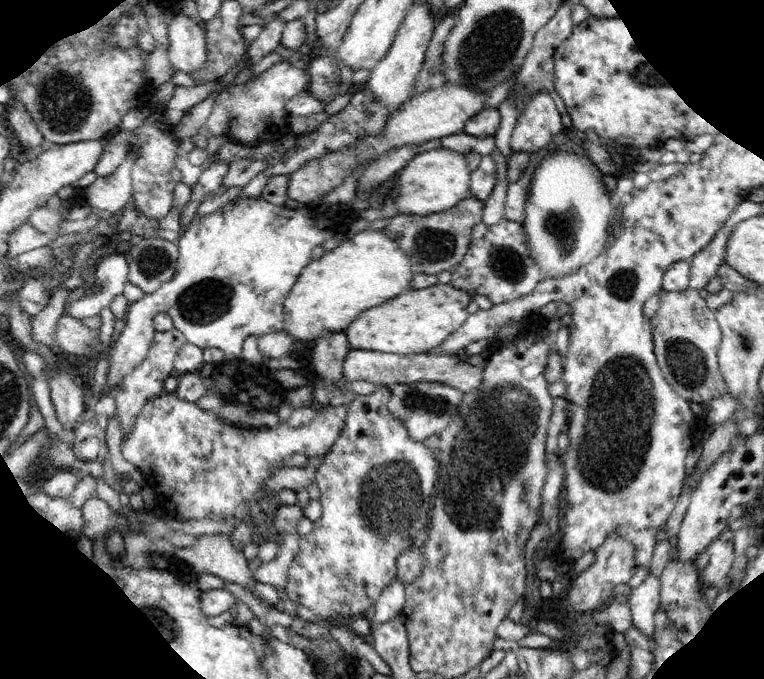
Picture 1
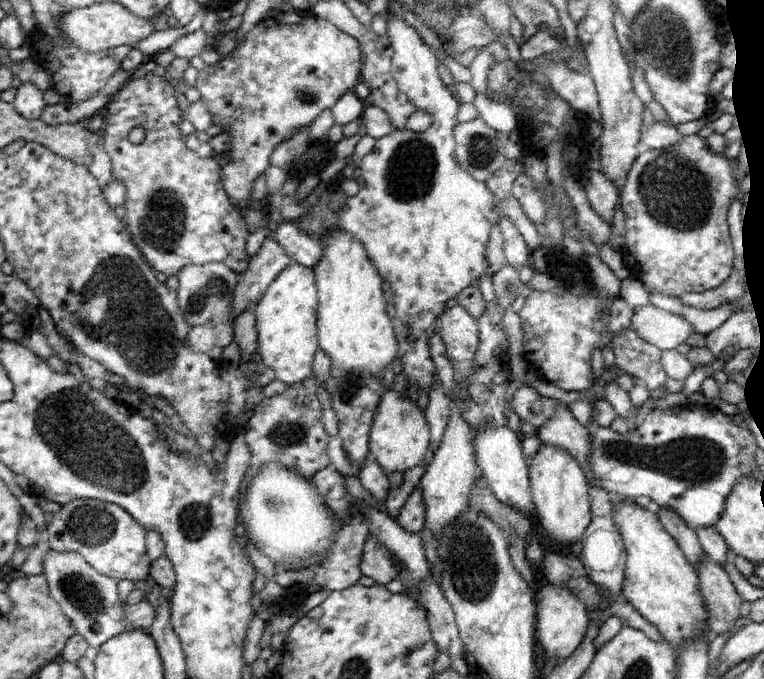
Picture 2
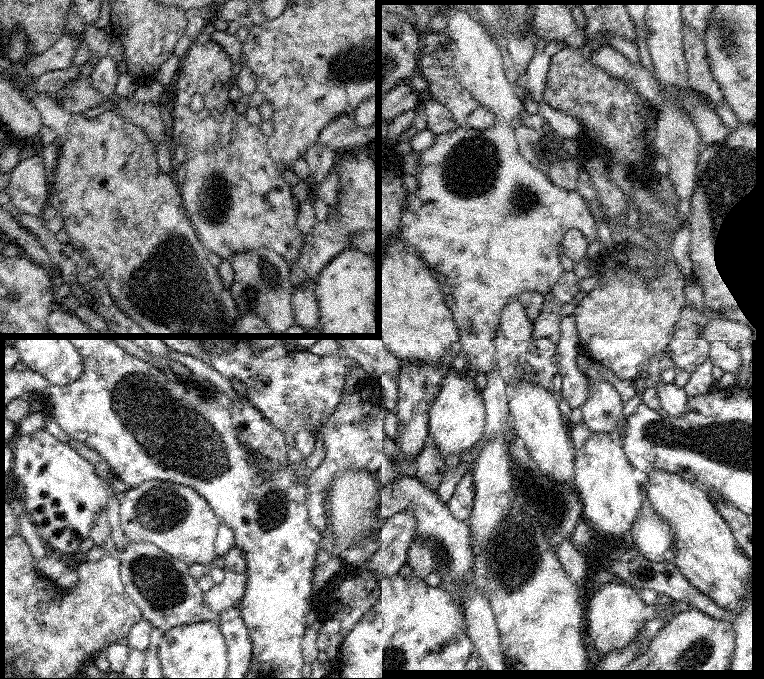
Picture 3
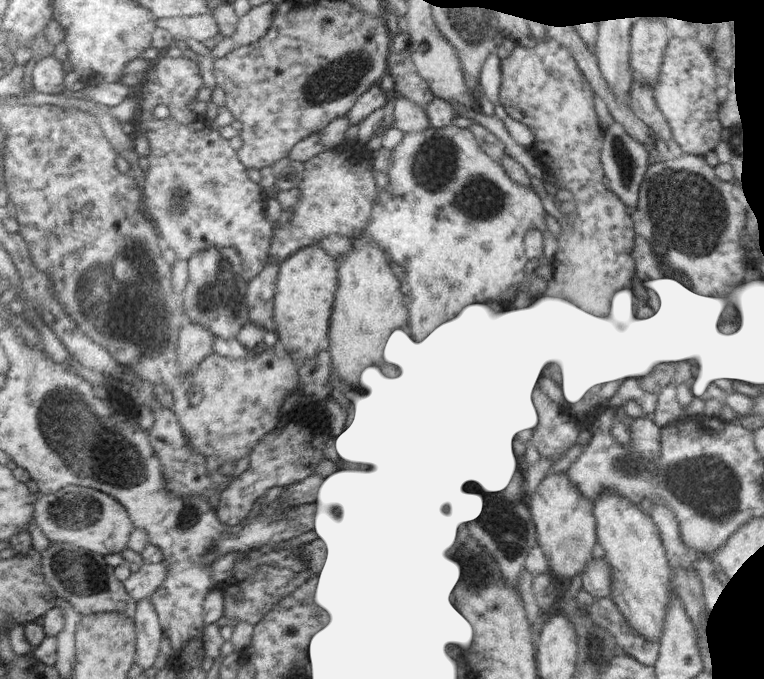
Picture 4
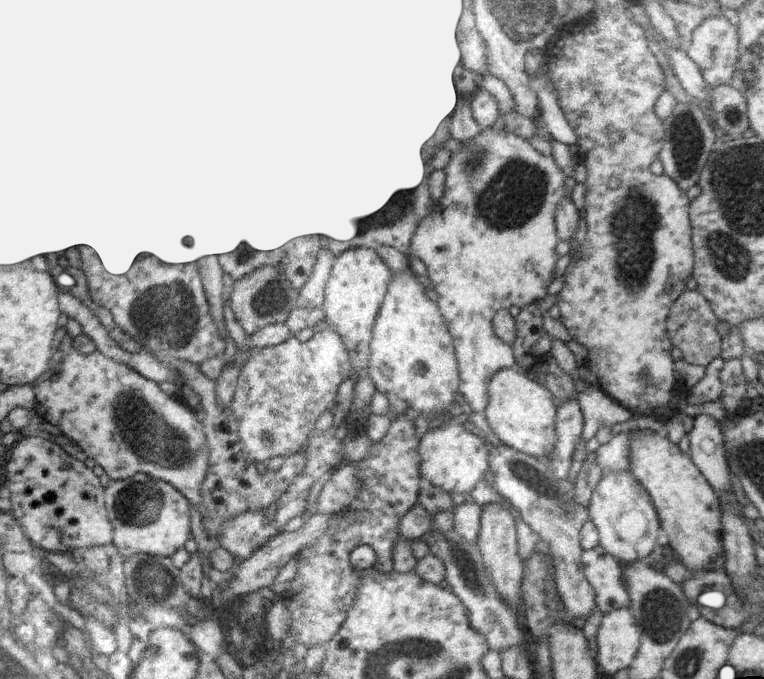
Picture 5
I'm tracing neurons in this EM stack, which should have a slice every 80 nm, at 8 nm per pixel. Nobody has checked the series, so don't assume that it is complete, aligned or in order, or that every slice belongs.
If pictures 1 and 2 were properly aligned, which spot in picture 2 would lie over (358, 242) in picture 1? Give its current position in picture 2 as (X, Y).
(383, 329)

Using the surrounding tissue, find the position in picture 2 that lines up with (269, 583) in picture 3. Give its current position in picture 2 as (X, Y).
(199, 593)

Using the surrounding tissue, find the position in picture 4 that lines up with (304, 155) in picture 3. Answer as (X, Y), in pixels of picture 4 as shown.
(276, 163)

